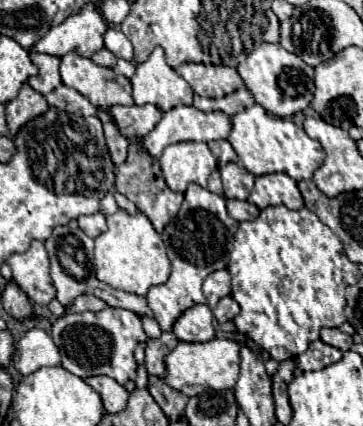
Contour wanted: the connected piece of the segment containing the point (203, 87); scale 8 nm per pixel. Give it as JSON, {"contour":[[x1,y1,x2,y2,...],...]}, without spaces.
{"contour":[[182,64,176,72,190,84,194,94,204,98,224,98,244,86,238,72,228,66]]}

